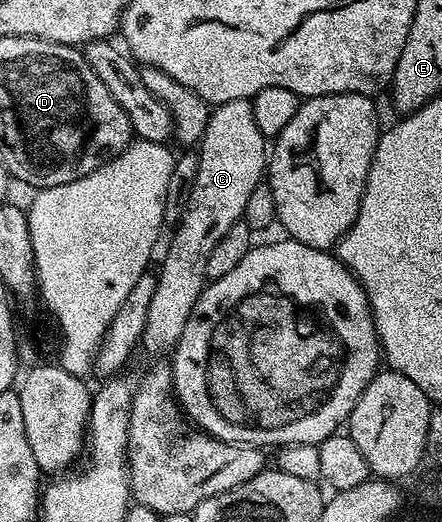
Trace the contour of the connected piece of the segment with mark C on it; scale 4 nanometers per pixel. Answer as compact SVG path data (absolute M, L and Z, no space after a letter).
M252 100L229 101L223 105L213 106L208 127L197 146L198 170L192 191L188 195L188 203L182 212L182 220L177 222L174 234L170 237L170 246L162 257L162 266L156 269L158 282L156 295L152 295L152 307L148 307L148 319L142 332L141 348L150 353L169 354L184 331L184 323L188 323L188 315L192 315L192 307L196 307L196 299L206 288L208 278L208 255L216 248L216 243L224 239L224 234L238 221L243 220L248 207L248 199L252 191L263 184L264 174L268 169L268 139L256 127L256 118L252 115Z

